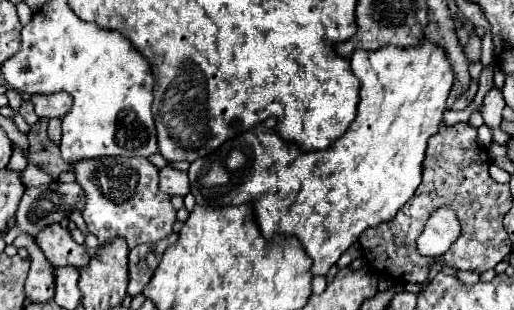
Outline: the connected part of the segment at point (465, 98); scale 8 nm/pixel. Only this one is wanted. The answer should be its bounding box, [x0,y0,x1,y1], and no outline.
[452,79,478,109]

